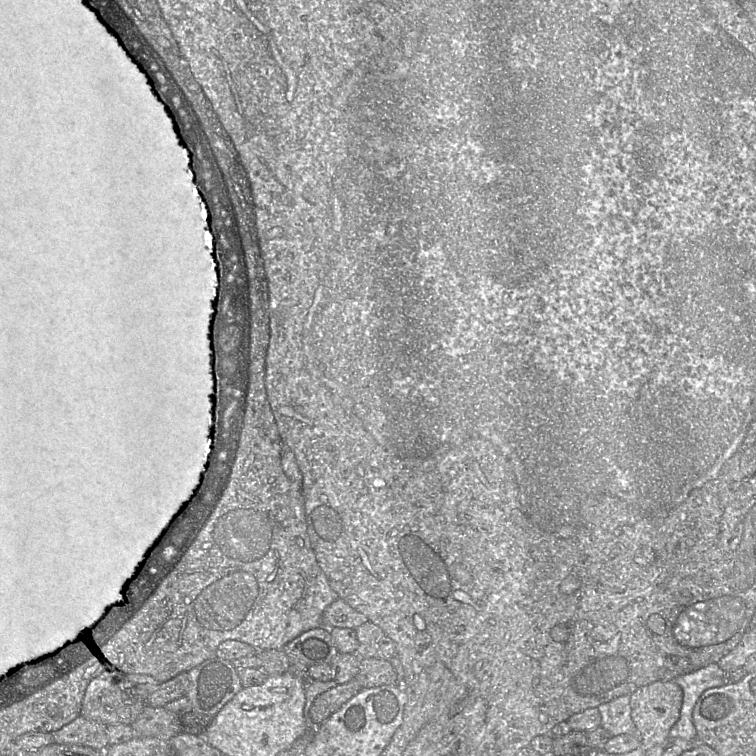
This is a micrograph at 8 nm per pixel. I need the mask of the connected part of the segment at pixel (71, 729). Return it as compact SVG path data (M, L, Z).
M79 715L71 723L52 733L53 743L60 745L79 745L102 750L108 747L105 727Z

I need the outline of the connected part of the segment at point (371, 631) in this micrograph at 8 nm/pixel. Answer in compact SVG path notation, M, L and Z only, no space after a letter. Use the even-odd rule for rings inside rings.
M365 622L355 629L360 658L390 660L396 657L396 647L391 639L375 624Z

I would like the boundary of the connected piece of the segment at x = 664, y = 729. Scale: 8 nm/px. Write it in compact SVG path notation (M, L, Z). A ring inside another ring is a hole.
M674 680L653 682L630 695L631 718L639 731L642 747L651 748L669 737L670 729L680 717L682 699L682 689Z

